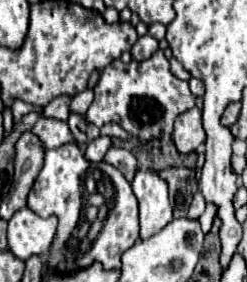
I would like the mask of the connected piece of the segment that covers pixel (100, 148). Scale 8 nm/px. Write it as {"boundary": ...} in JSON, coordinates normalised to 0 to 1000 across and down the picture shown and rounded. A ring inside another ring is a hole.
{"boundary":[[[401,482],[393,496],[360,504],[352,511],[352,539],[344,539],[344,560],[360,574],[409,574],[425,539],[449,525],[449,489],[441,482]]]}

